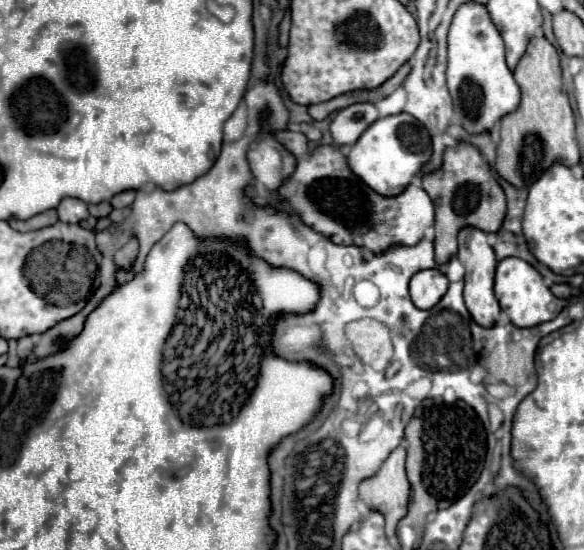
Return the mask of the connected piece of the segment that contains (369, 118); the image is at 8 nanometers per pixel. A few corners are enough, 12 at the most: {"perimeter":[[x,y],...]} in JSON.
{"perimeter":[[373,103],[341,109],[329,125],[333,141],[353,145],[379,117]]}

